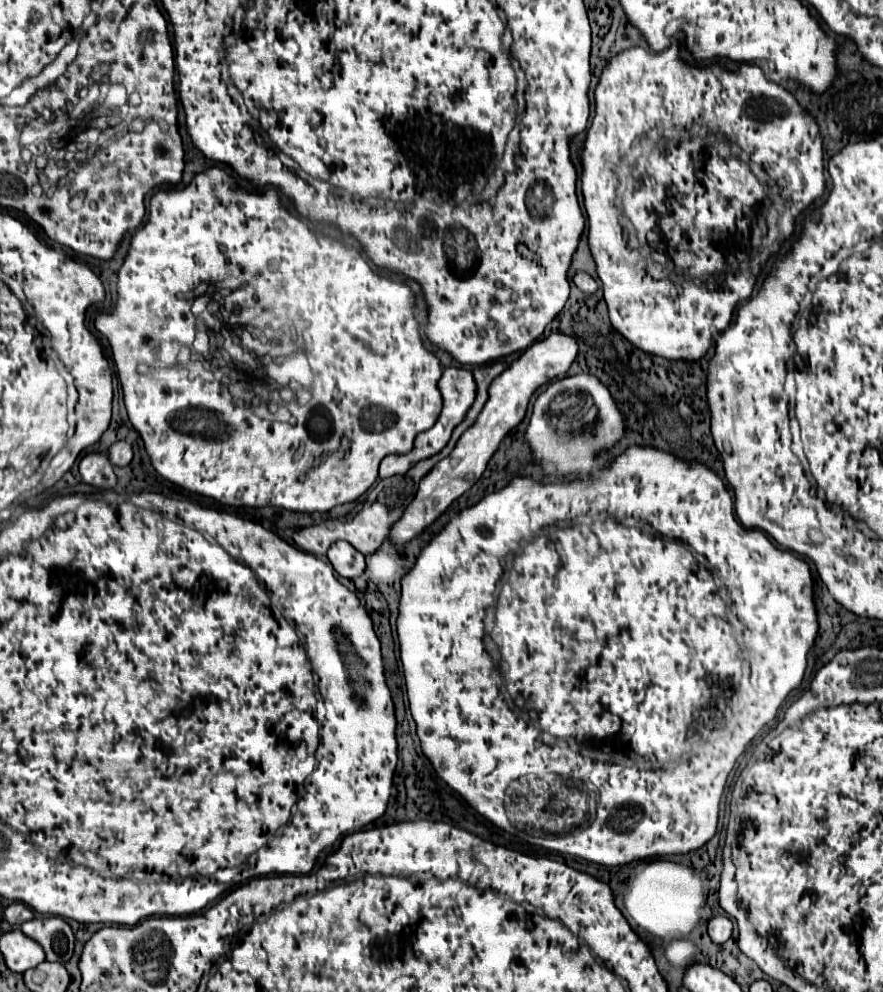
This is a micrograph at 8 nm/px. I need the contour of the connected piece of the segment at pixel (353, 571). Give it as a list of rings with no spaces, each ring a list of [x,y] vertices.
[[[336,541],[330,549],[328,549],[328,561],[332,563],[334,571],[344,577],[344,579],[354,579],[360,577],[364,573],[364,555],[360,551],[356,551],[350,543],[346,541]]]

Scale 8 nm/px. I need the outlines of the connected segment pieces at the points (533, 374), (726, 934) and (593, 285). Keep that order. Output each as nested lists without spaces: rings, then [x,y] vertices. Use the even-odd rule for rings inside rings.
[[[552,333],[550,337],[540,339],[532,347],[528,347],[514,363],[510,363],[510,367],[506,367],[502,371],[502,375],[498,375],[490,383],[488,401],[484,403],[474,425],[468,427],[460,435],[454,451],[448,457],[444,457],[442,461],[438,461],[432,467],[432,471],[424,475],[424,479],[420,479],[414,501],[410,503],[410,507],[406,507],[402,519],[390,529],[390,541],[396,545],[398,551],[402,551],[408,541],[412,541],[416,535],[420,535],[454,499],[458,499],[462,493],[466,493],[474,485],[474,481],[478,481],[482,477],[482,473],[484,473],[490,457],[498,449],[500,441],[506,437],[506,433],[512,427],[516,427],[524,419],[532,393],[538,387],[542,387],[544,383],[548,383],[550,379],[566,375],[566,371],[570,369],[570,365],[576,359],[576,355],[578,355],[578,343],[574,337],[564,335],[564,333]]]
[[[716,915],[708,921],[708,935],[714,943],[722,945],[730,939],[732,935],[732,921],[726,915]]]
[[[576,273],[576,277],[574,277],[574,283],[578,285],[578,289],[580,291],[584,291],[584,293],[594,293],[596,289],[598,289],[598,283],[588,275],[588,273]]]

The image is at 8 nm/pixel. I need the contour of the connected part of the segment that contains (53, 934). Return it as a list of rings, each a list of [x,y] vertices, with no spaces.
[[[36,917],[26,921],[22,931],[42,945],[46,951],[46,961],[66,963],[74,953],[74,933],[64,919]]]

